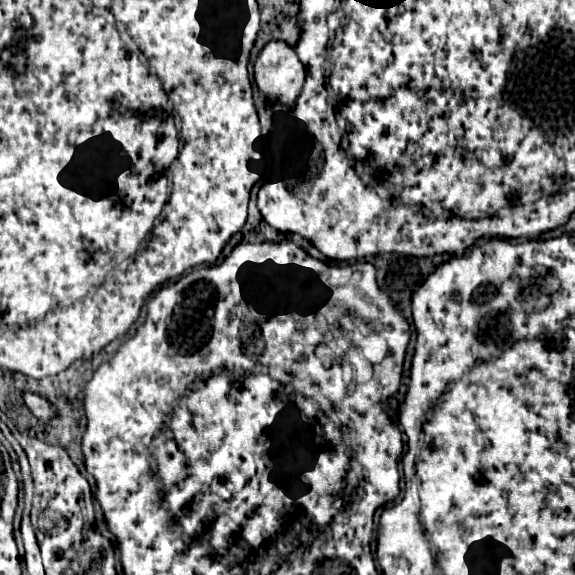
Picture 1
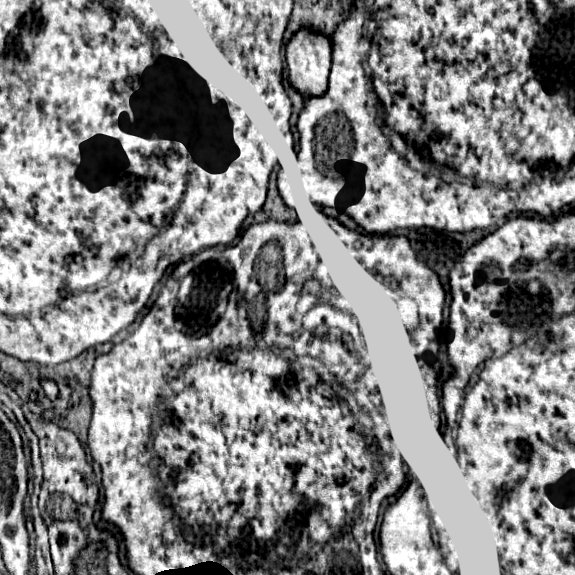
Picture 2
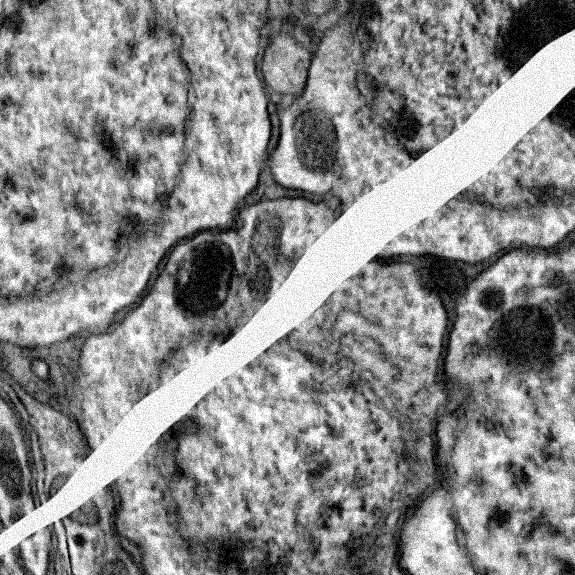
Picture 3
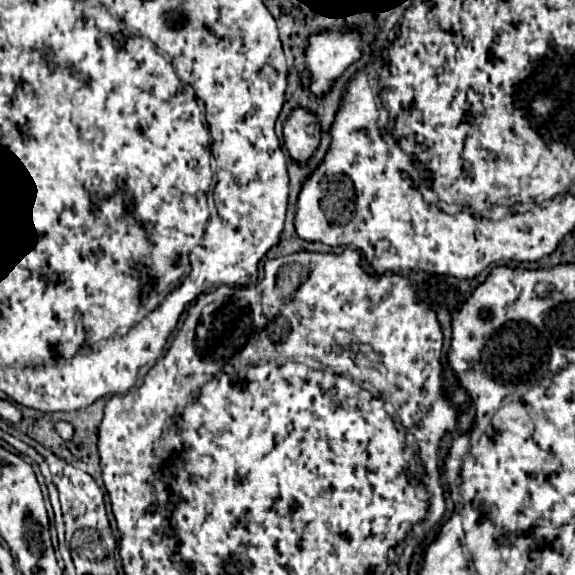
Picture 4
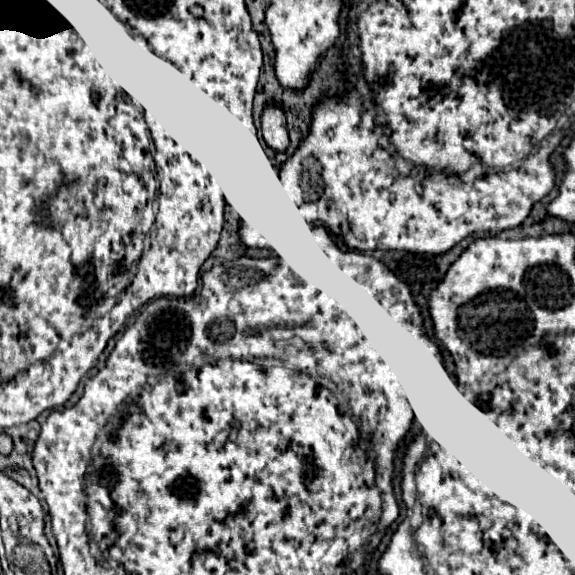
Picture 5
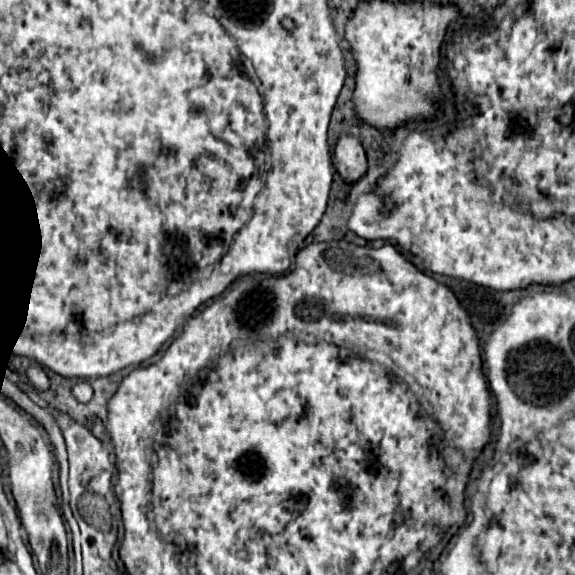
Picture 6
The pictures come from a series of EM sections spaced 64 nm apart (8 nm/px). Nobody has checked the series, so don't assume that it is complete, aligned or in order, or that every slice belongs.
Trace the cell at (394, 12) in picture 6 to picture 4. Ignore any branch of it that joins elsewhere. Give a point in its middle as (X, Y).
(329, 53)

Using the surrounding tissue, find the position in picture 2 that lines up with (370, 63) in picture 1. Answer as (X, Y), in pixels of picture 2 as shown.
(400, 37)

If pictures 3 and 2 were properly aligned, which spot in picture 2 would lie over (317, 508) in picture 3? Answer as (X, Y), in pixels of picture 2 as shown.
(296, 503)

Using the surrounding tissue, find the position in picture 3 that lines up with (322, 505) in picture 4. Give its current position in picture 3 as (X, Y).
(317, 479)

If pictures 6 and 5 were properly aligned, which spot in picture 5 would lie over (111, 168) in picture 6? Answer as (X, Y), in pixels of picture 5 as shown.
(15, 205)

